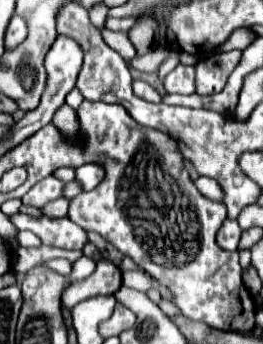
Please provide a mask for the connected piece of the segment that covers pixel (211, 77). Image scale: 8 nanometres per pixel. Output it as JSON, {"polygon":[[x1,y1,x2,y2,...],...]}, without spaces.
{"polygon":[[226,51,210,55,196,65,196,93,198,95,214,95,220,93,230,77,230,73,238,67,242,51]]}

